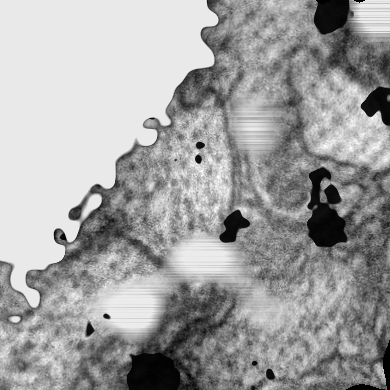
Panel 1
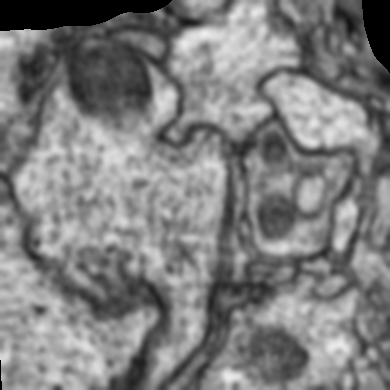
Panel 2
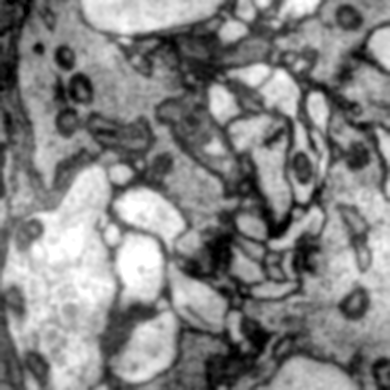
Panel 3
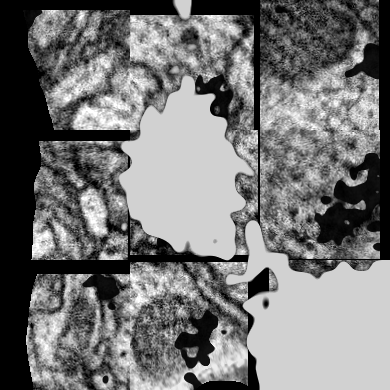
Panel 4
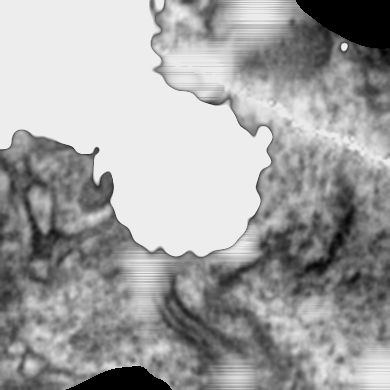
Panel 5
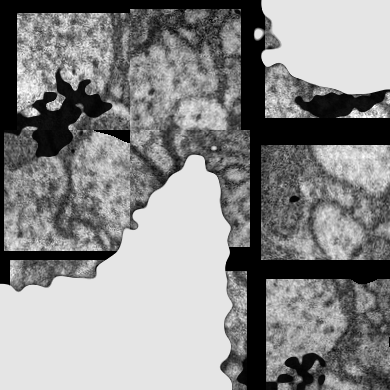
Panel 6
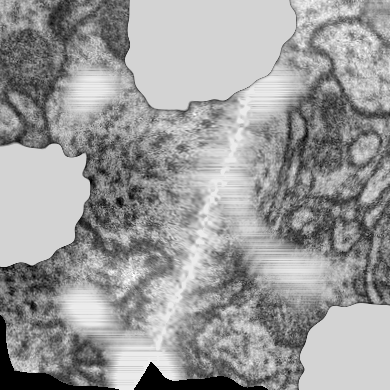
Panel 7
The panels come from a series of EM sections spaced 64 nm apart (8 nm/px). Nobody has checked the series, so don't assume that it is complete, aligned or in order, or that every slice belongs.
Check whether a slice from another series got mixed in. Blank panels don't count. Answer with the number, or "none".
3

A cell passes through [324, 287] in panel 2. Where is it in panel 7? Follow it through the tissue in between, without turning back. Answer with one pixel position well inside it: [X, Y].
[344, 237]

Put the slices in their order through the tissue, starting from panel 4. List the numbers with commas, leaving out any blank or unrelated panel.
4, 7, 2, 5, 1, 6

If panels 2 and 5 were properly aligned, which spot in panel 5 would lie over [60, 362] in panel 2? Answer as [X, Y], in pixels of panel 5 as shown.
[336, 333]

